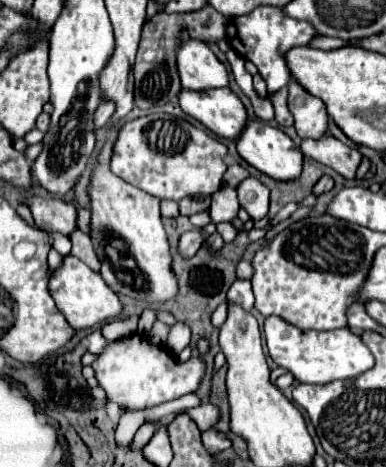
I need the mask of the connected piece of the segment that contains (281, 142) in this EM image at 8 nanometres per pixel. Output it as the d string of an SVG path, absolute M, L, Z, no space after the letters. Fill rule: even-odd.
M248 121L246 129L242 131L242 135L236 141L236 147L238 147L240 157L246 163L250 163L260 173L264 173L276 181L296 181L302 173L302 165L304 165L302 151L292 143L292 139L284 131L280 131L278 127L270 127L264 121Z

